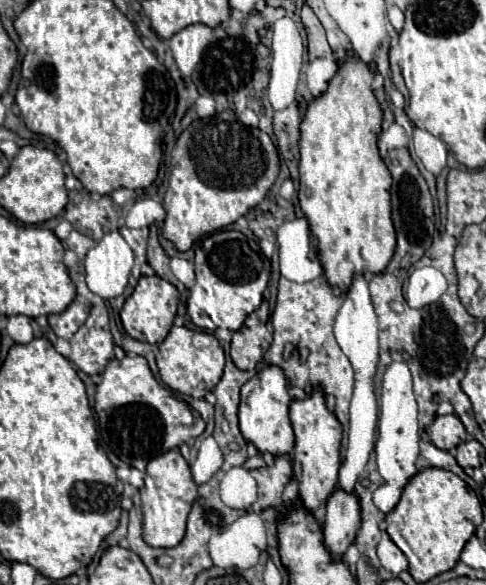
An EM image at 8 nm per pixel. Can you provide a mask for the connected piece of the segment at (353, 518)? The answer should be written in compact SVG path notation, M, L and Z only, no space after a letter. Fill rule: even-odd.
M335 488L327 500L327 518L323 526L325 546L335 558L341 558L353 544L355 534L361 526L361 506L353 492Z

